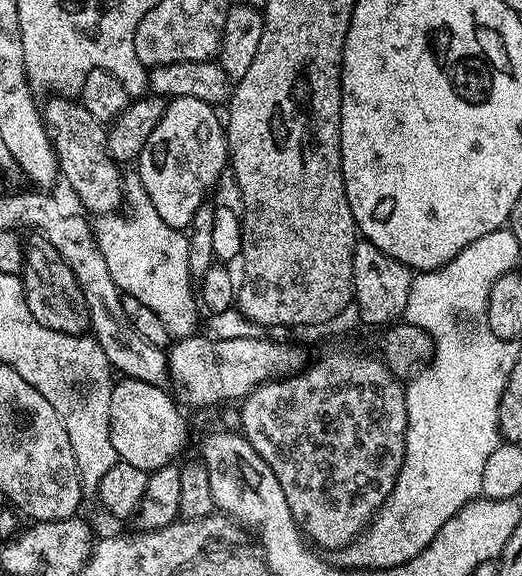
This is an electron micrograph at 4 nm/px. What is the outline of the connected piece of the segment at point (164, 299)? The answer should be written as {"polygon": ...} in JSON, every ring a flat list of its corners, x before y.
{"polygon":[[136,186,134,190,135,207,128,206,127,215,98,216,95,240,120,292,149,305,176,340,188,339,200,330,201,304,193,287,191,291,193,280,189,273,187,235,180,228,170,227,161,221,157,209,153,209,153,201,149,201,149,193,145,193,143,187]]}

